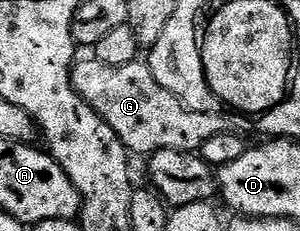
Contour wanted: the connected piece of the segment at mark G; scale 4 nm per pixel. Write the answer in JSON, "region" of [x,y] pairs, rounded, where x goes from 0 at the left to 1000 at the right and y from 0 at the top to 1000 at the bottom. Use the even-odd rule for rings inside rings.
{"region":[[[310,255],[263,260],[237,299],[233,338],[240,377],[310,463],[320,498],[400,584],[413,636],[447,671],[497,671],[550,645],[660,662],[707,584],[760,576],[773,558],[770,511],[727,489],[640,481],[607,450],[573,394],[520,359],[497,277],[470,260],[413,290],[360,290]]]}

